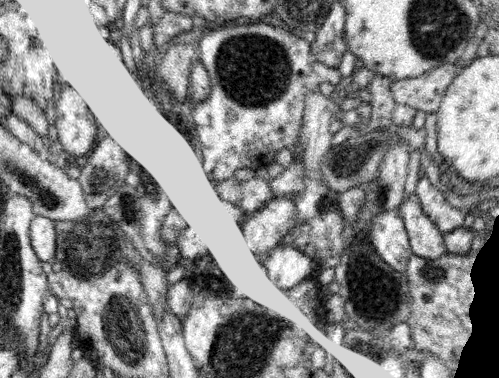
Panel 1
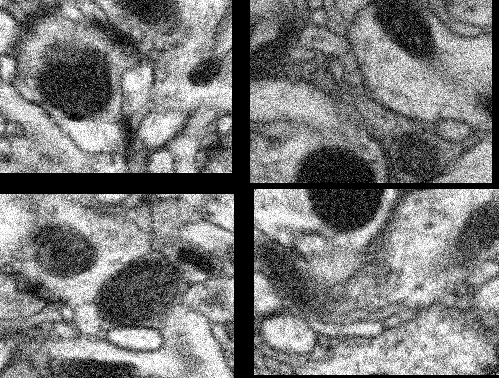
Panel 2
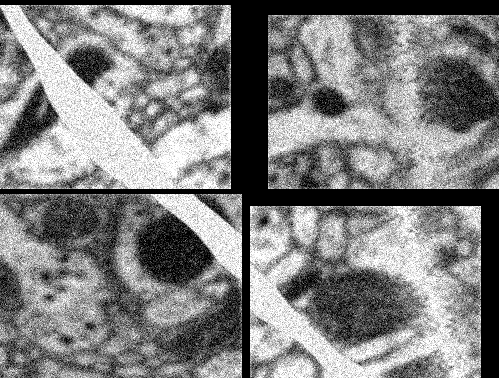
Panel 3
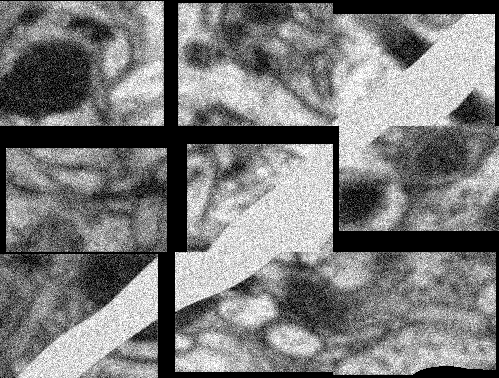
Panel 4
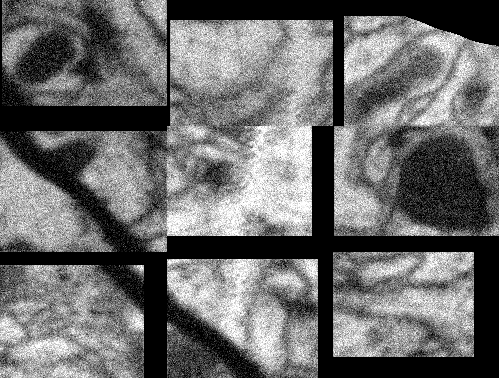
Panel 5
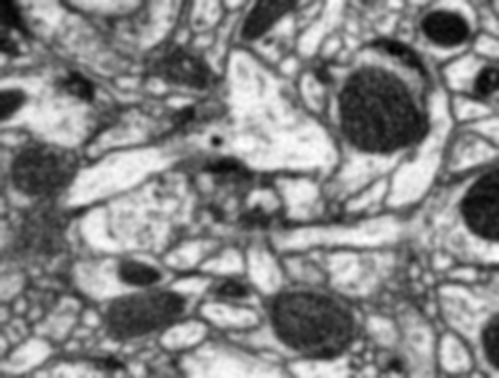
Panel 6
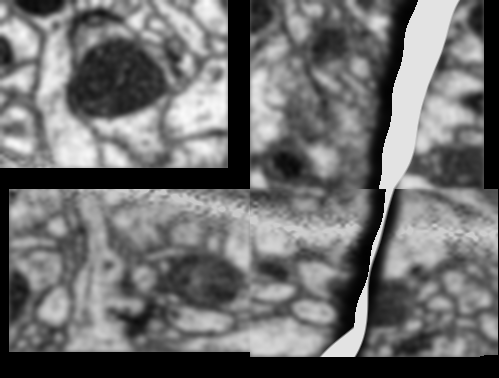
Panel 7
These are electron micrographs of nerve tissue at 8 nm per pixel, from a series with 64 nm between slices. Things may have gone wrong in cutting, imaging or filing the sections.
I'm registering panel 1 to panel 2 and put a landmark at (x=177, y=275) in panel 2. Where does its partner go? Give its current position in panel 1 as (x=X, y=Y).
(x=110, y=219)

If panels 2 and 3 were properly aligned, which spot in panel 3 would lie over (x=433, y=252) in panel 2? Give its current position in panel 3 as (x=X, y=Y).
(x=51, y=311)

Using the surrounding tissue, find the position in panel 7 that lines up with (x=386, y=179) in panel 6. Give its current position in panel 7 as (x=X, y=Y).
(x=107, y=147)

